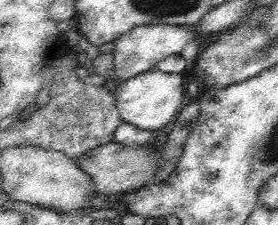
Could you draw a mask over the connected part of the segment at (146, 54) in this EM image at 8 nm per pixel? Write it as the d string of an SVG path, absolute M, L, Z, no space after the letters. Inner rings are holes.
M139 25L127 33L121 34L115 41L113 48L114 70L117 83L123 83L126 79L137 74L155 68L155 65L166 57L180 53L184 45L191 39L190 27L177 25Z

